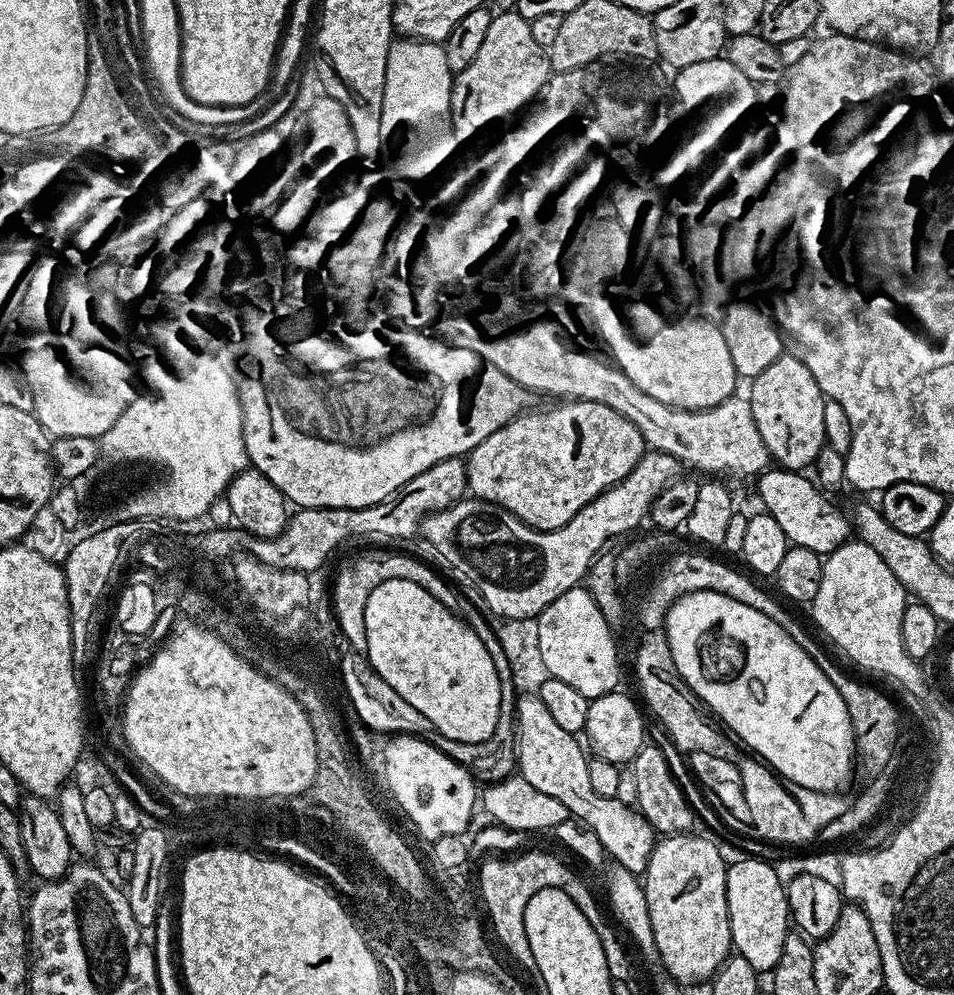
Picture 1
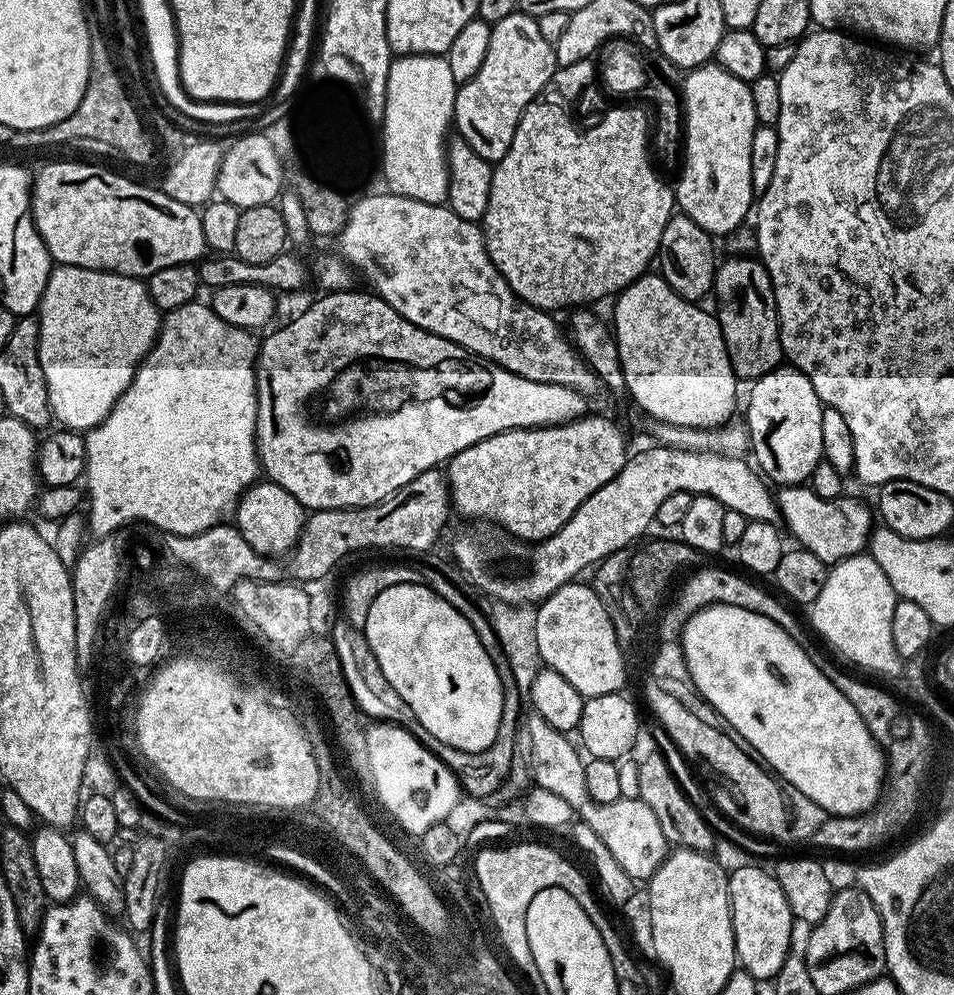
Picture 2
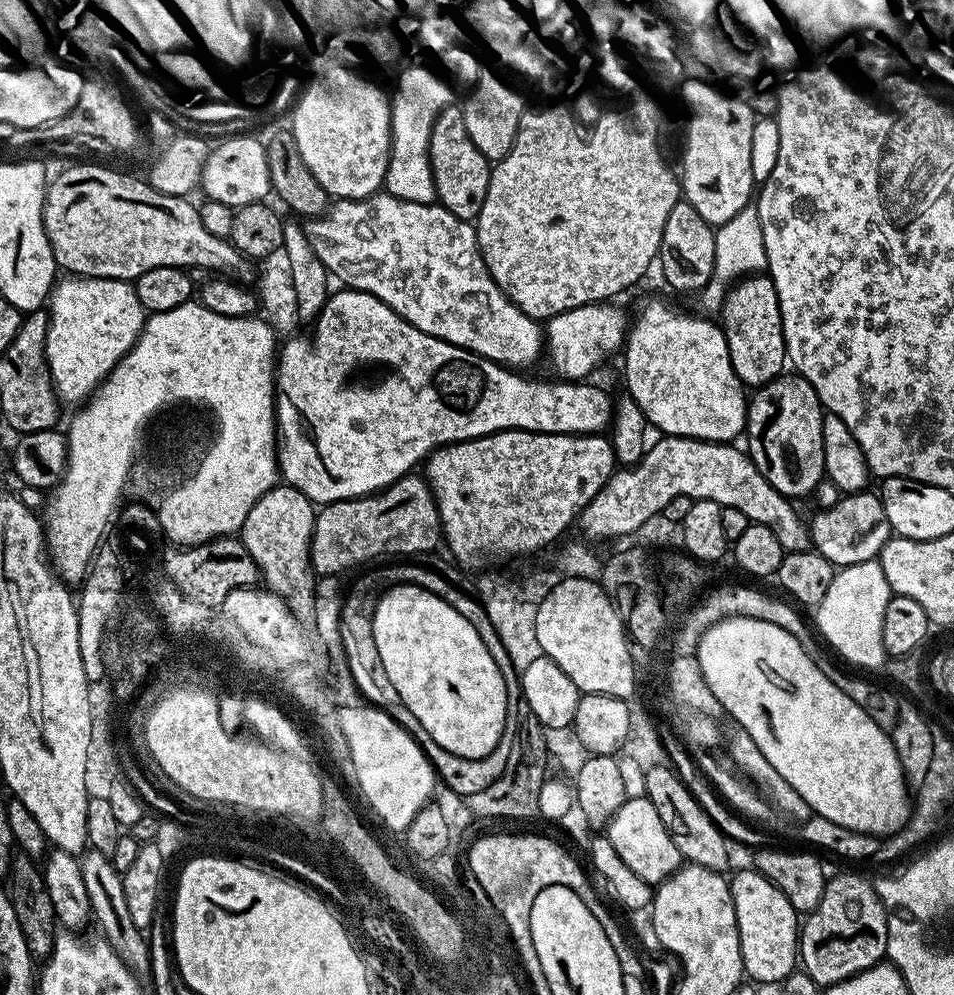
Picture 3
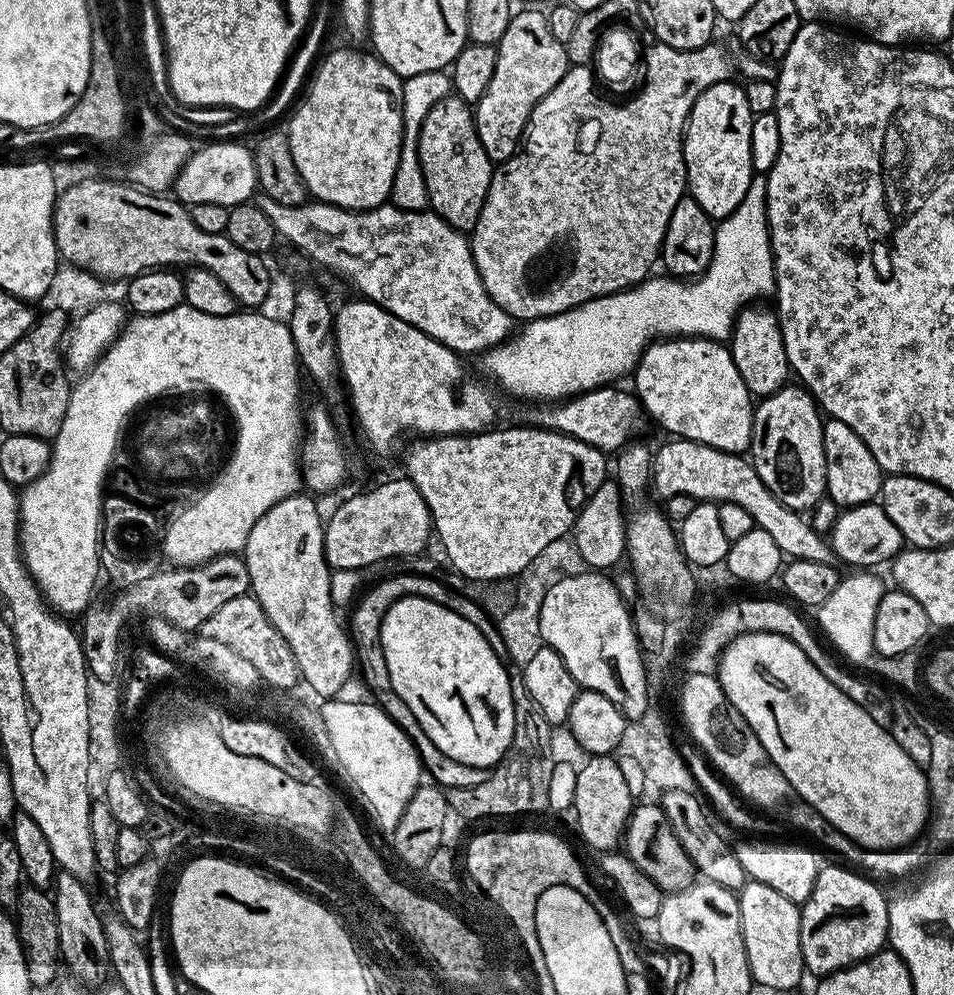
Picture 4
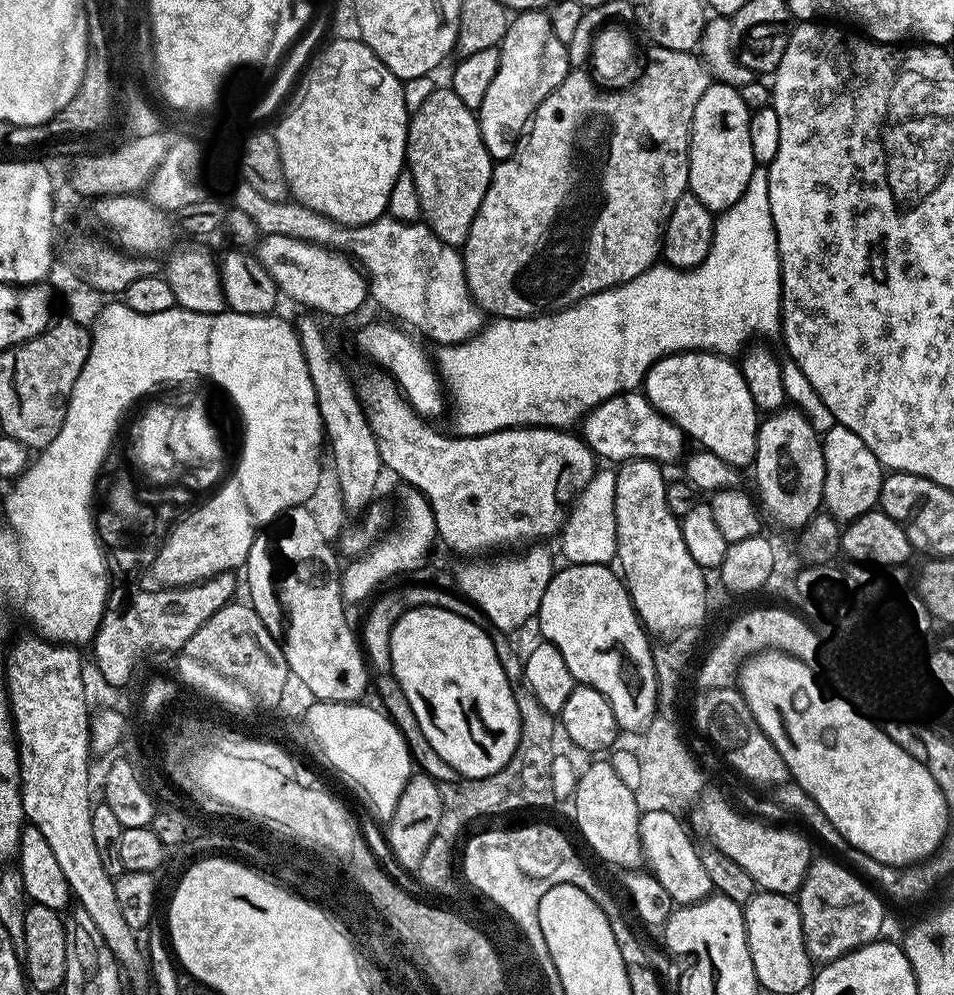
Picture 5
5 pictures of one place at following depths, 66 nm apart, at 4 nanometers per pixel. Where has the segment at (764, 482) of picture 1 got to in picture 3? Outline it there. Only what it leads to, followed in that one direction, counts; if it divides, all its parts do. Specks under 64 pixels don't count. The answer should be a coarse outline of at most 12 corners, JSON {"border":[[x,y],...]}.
{"border":[[841,495],[810,520],[837,569],[877,559],[894,535],[879,495]]}

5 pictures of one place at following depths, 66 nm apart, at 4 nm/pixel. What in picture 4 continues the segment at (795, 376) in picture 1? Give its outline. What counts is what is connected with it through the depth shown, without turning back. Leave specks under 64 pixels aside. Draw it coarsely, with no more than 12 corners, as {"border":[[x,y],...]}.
{"border":[[803,386],[755,405],[750,461],[782,506],[828,490],[824,420]]}

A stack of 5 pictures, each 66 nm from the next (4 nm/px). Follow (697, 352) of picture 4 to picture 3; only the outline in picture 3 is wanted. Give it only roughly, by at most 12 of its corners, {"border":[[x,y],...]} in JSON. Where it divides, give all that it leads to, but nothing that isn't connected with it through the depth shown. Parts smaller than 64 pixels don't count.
{"border":[[650,301],[624,374],[667,436],[731,443],[748,396],[724,329]]}

